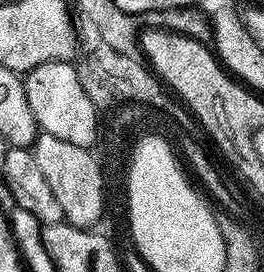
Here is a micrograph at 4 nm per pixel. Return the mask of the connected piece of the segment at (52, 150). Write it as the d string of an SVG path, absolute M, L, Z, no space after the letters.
M40 132L39 136L36 137L33 152L37 159L37 167L41 170L41 175L45 175L49 188L53 190L53 196L57 198L57 203L61 203L64 221L78 229L98 226L99 216L103 213L105 186L96 154L91 149L77 147L77 143L65 143L65 139L57 139L57 135L49 135L45 132Z

